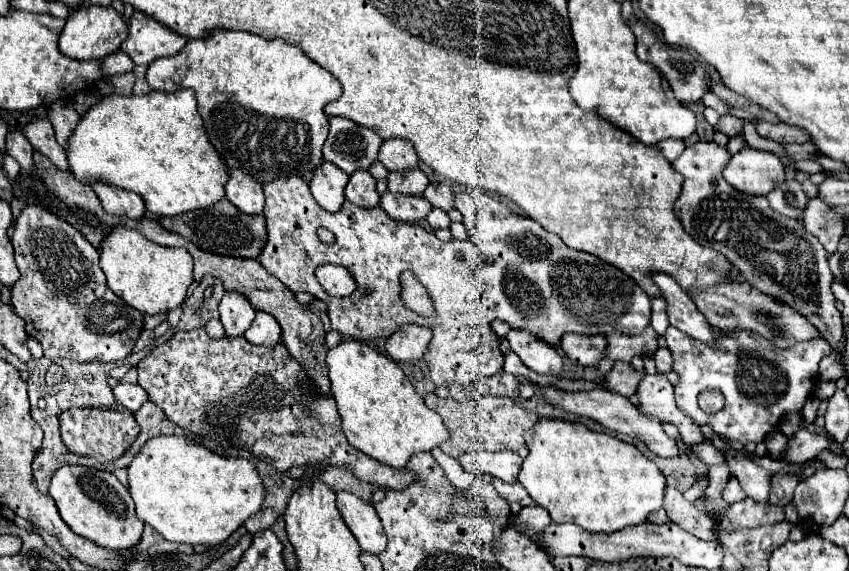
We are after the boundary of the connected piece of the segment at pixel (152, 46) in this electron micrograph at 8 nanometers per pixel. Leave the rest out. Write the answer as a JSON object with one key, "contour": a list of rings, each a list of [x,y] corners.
{"contour":[[[134,11],[130,17],[130,33],[122,43],[122,51],[130,55],[136,65],[150,65],[154,59],[176,55],[184,45],[186,37],[170,31],[160,21],[148,17],[142,11]]]}

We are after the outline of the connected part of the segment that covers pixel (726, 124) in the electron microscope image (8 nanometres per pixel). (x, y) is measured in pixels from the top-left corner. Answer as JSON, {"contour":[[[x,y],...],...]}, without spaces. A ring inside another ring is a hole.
{"contour":[[[724,115],[724,117],[720,117],[720,121],[718,121],[718,125],[714,129],[726,133],[732,139],[736,135],[742,135],[742,121],[732,117],[732,115]]]}

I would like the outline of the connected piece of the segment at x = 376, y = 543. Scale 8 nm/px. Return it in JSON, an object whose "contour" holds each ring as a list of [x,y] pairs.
{"contour":[[[346,491],[336,493],[336,505],[360,549],[372,555],[380,555],[386,549],[386,535],[376,509]]]}

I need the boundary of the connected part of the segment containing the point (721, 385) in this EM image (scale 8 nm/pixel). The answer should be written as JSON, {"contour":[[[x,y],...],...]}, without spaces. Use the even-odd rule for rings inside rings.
{"contour":[[[668,327],[664,337],[674,359],[672,371],[678,375],[678,383],[674,385],[678,407],[688,413],[696,425],[710,425],[714,433],[740,443],[764,441],[774,429],[778,429],[784,415],[802,411],[804,403],[814,393],[818,363],[832,351],[822,339],[796,343],[790,349],[776,349],[772,341],[750,331],[722,333],[714,329],[716,347],[694,345],[694,339],[676,327]],[[706,389],[722,391],[726,399],[722,411],[706,415],[698,407],[698,395]]]}

